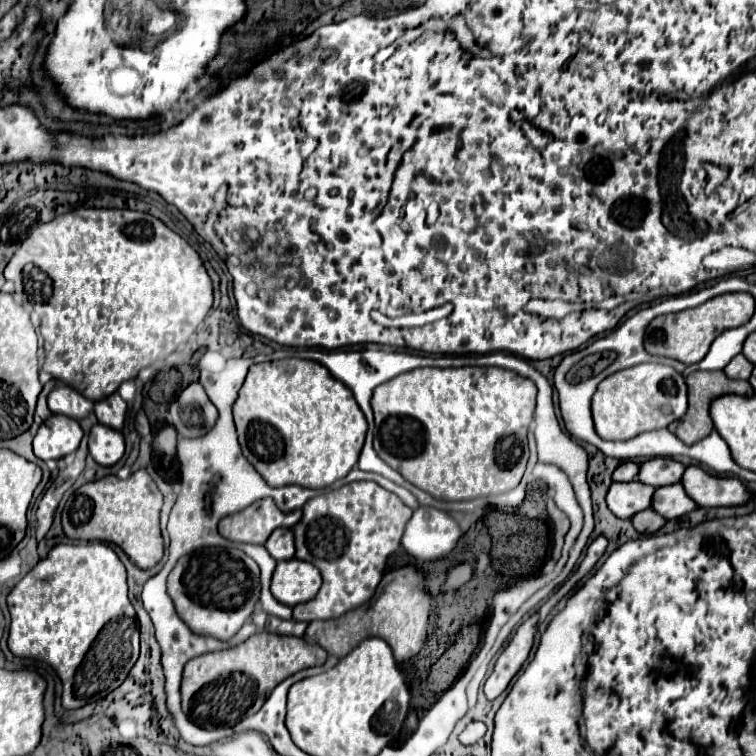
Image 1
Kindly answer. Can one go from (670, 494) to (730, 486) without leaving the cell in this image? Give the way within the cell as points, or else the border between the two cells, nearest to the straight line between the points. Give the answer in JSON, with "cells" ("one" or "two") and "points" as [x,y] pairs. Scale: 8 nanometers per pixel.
{"cells":"two","points":[[680,483],[683,484],[683,487],[685,488],[687,495],[691,497],[693,501],[695,501],[698,507]]}

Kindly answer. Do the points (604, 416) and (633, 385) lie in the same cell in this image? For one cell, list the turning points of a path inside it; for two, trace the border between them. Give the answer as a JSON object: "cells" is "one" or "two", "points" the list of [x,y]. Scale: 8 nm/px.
{"cells":"one","points":[[607,403]]}

